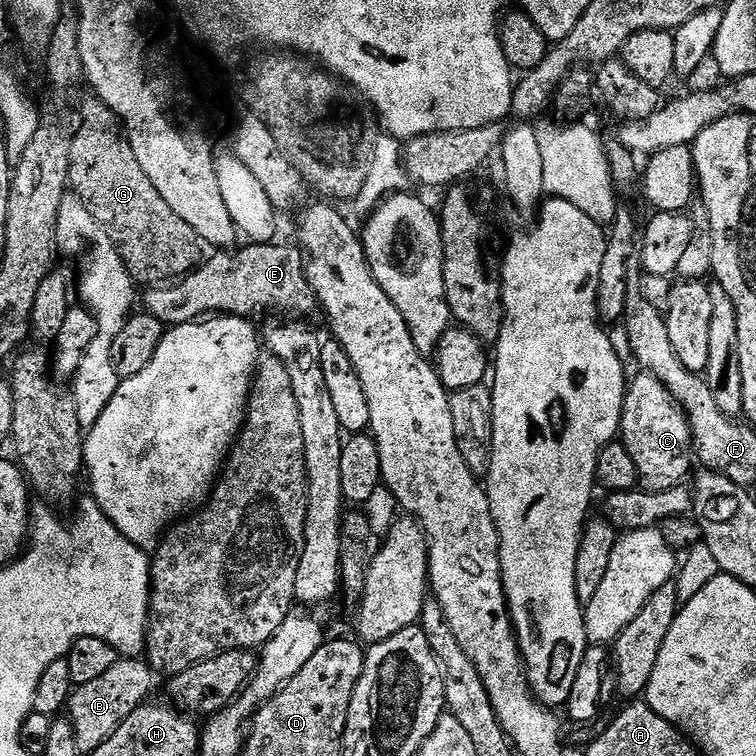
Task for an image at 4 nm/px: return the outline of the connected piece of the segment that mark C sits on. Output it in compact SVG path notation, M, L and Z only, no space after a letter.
M641 371L640 376L631 377L624 393L624 413L620 419L619 435L626 450L630 450L630 458L634 458L634 464L640 475L640 484L645 492L662 492L674 490L685 483L684 480L693 471L694 465L694 443L692 441L692 428L688 425L688 415L680 409L677 402L649 372Z

